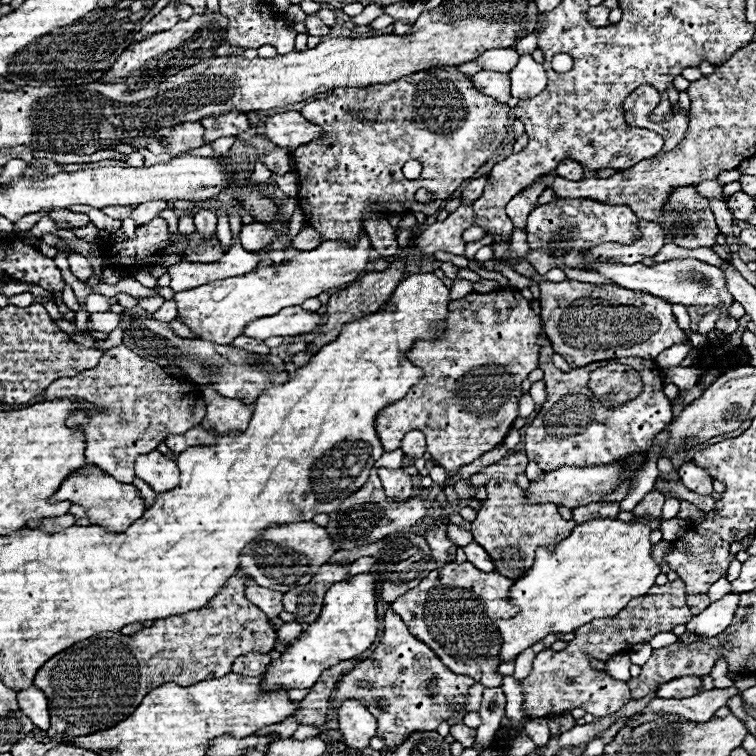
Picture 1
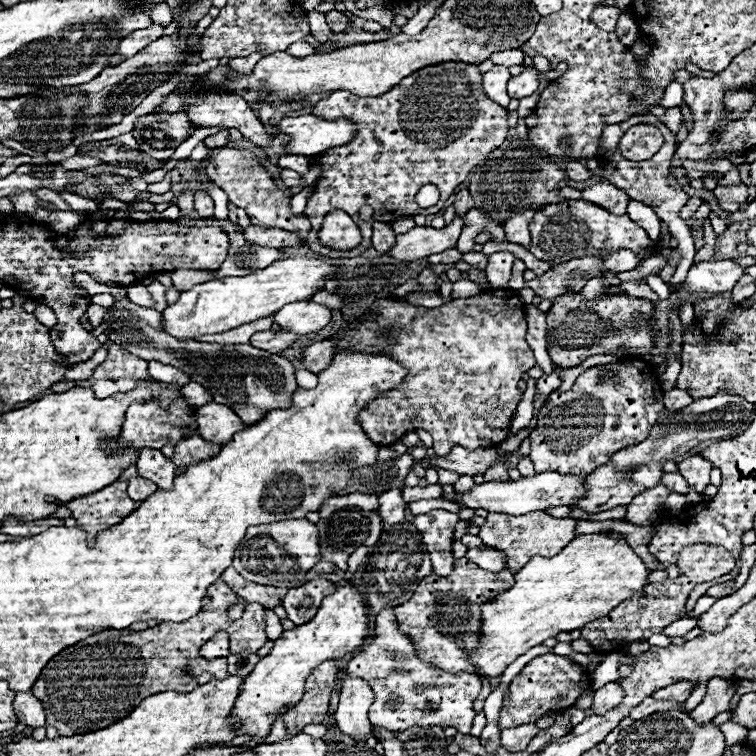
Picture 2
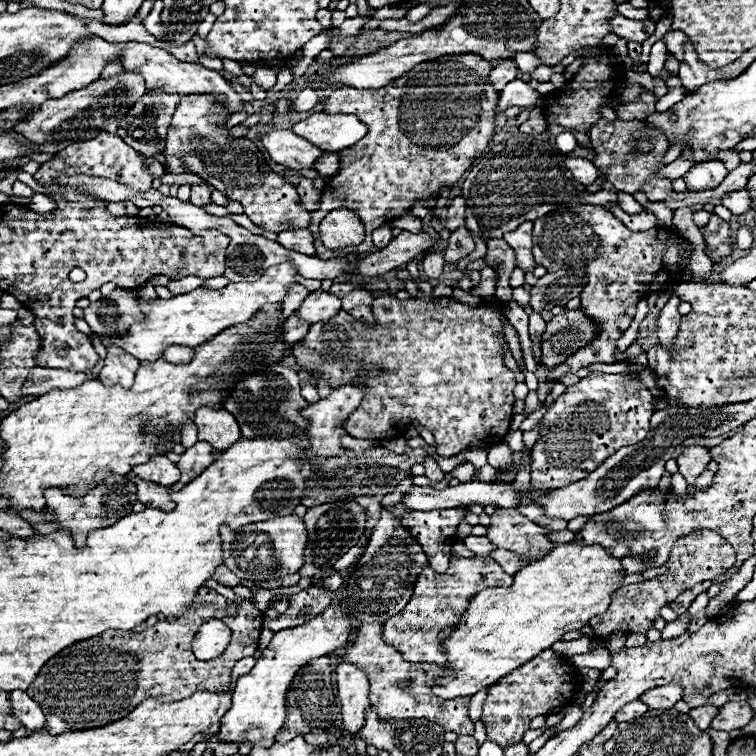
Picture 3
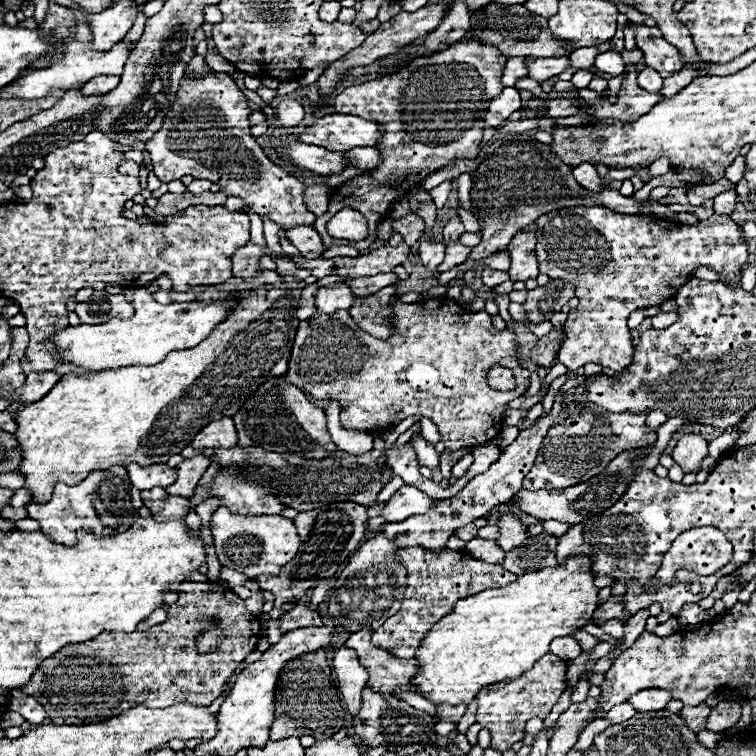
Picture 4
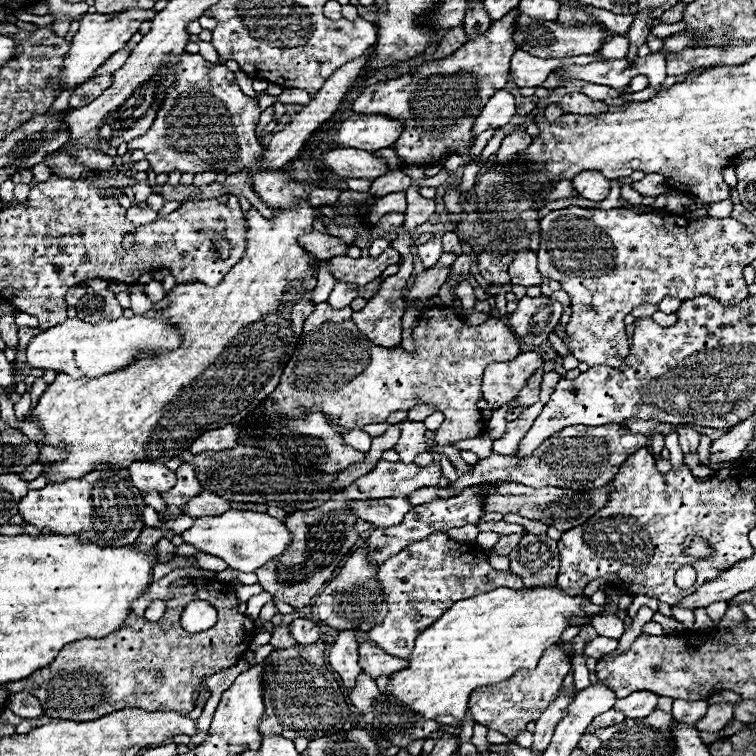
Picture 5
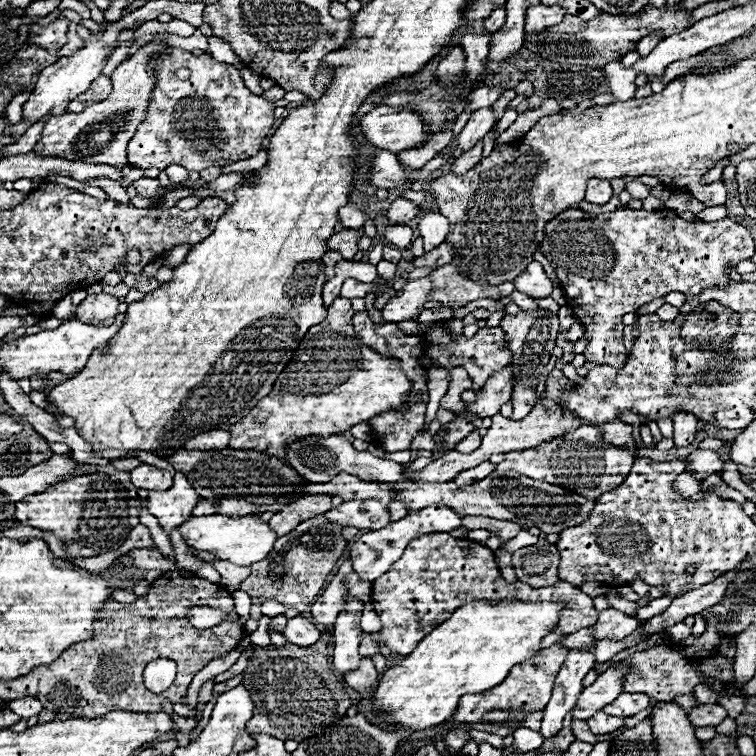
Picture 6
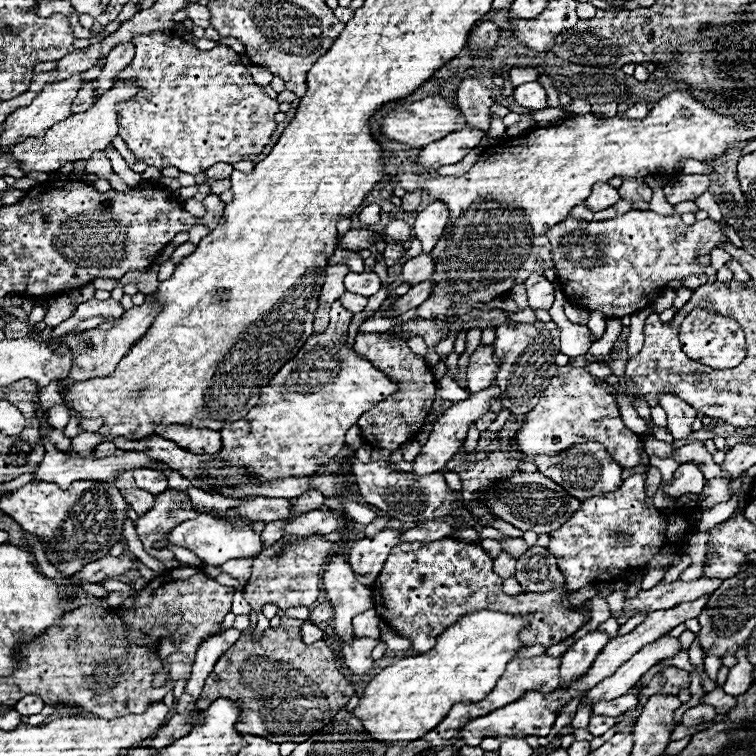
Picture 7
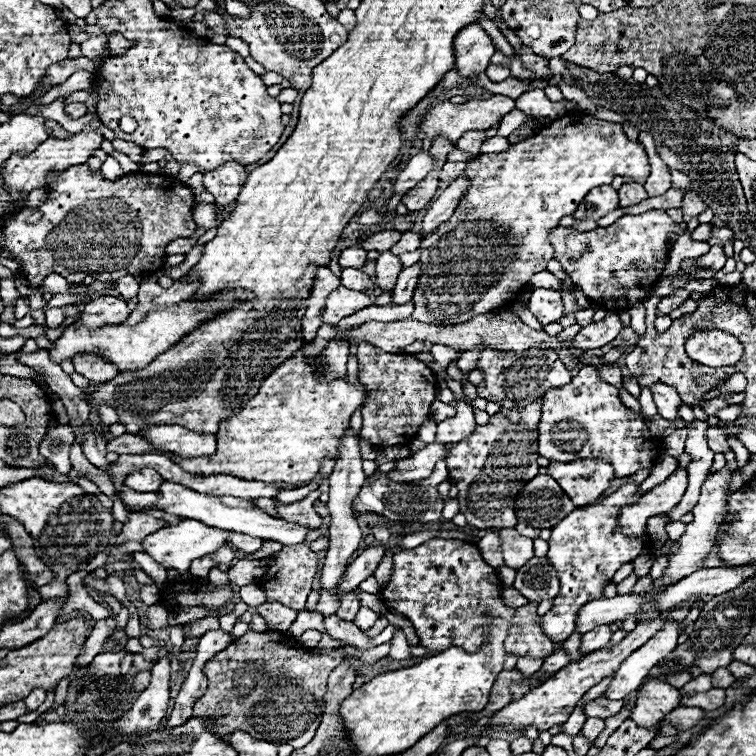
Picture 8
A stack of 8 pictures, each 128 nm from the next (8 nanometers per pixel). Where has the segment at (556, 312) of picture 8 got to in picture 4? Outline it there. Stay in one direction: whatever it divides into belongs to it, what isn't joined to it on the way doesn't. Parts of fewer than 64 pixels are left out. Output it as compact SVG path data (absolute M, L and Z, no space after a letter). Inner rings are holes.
M530 230L518 232L510 244L506 246L512 258L512 266L510 266L510 280L518 282L526 282L528 278L536 278L538 276L538 262L534 256L534 244L536 244L536 236Z

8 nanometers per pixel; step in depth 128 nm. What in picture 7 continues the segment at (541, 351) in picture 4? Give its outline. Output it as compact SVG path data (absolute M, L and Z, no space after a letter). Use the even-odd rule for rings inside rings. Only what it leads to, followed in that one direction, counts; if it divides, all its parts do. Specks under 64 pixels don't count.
M488 386L486 390L480 390L478 394L472 394L468 400L456 402L452 408L448 408L442 418L438 418L438 422L434 424L434 430L430 432L430 438L426 440L426 444L420 450L420 456L412 462L414 464L414 472L416 474L430 474L430 472L438 472L462 446L464 436L468 432L468 428L478 422L482 416L486 416L490 412L490 404L500 400L500 388L498 386Z

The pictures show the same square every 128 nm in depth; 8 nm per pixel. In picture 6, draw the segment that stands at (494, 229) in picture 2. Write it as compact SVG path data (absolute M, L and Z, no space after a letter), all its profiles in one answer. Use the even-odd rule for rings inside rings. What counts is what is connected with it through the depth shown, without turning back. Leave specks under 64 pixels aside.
M418 278L418 280L410 280L402 294L398 298L392 298L384 310L382 310L382 318L384 322L402 322L402 320L410 320L414 316L418 316L424 310L424 304L428 302L432 290L432 280L430 278Z

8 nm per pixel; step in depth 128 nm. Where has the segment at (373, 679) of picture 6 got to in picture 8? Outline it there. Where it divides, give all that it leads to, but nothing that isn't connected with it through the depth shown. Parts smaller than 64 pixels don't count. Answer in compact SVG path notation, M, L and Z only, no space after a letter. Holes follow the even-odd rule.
M336 614L326 616L324 622L326 622L328 634L330 634L334 640L340 640L340 642L344 642L346 646L352 646L352 648L356 648L356 650L368 650L368 648L374 648L374 646L378 646L378 644L384 644L384 642L392 640L392 634L394 634L394 626L388 624L378 636L368 638L368 636L364 636L364 632L362 632L356 624L352 624L352 622L342 622Z

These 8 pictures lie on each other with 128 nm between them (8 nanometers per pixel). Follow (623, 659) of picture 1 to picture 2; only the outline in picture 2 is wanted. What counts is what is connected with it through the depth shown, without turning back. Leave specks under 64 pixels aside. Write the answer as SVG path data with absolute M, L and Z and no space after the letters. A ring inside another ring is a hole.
M610 654L594 672L592 672L592 688L604 686L608 682L618 682L622 676L618 672L620 668L620 654Z

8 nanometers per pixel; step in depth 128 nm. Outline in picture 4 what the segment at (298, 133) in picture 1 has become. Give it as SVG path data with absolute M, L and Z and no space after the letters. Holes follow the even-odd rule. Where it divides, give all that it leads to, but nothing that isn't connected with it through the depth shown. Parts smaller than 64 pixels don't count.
M326 114L306 126L298 140L332 152L346 152L360 146L376 146L380 128L374 120L362 120L350 114Z

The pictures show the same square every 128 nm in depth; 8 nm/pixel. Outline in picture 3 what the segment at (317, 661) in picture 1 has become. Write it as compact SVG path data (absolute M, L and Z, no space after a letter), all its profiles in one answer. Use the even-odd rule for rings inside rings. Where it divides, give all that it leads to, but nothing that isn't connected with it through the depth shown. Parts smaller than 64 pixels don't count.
M328 606L322 614L298 628L286 628L274 634L270 644L264 648L256 666L238 678L232 706L222 718L218 738L222 742L240 742L240 744L260 744L272 746L278 730L286 722L286 692L296 676L296 672L320 656L330 656L338 648L348 646L356 636L356 628L350 624L350 616L340 606Z

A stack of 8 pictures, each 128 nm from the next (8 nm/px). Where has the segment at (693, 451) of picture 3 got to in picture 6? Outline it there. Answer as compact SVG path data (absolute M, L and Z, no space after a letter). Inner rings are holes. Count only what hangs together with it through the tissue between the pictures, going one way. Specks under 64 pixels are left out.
M674 414L674 442L676 446L688 446L696 438L698 420L692 414Z

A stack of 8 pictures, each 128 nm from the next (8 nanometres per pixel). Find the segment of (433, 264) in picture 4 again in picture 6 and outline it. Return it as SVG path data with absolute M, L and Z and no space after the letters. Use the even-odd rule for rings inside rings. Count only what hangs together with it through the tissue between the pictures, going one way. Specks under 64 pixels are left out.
M428 212L428 214L420 216L418 228L420 228L420 236L424 240L424 252L430 252L446 240L448 220L438 212Z

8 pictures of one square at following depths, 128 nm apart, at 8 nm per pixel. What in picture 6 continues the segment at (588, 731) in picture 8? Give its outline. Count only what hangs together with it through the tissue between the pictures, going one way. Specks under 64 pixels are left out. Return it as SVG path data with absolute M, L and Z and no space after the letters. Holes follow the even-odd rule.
M604 712L594 714L594 718L590 718L590 722L588 722L588 726L590 726L590 730L592 730L594 734L614 732L614 730L618 730L622 724L624 724L622 718L610 718L610 716L604 714Z

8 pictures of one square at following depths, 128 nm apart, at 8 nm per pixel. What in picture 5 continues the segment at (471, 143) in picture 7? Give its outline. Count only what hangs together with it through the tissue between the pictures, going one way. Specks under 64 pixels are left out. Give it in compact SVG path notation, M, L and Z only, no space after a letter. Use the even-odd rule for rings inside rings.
M498 90L488 104L484 106L484 110L480 112L480 116L474 122L474 134L478 136L480 132L488 130L488 128L502 128L506 126L512 116L516 114L516 100L508 90Z

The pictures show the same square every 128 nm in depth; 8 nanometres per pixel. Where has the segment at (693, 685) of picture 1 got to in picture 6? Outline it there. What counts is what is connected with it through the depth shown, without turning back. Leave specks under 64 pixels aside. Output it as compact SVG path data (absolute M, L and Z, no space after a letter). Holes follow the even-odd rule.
M620 694L610 706L606 706L606 714L610 716L620 716L620 718L628 718L634 716L636 712L644 710L650 706L650 702L654 702L650 696L646 694Z

